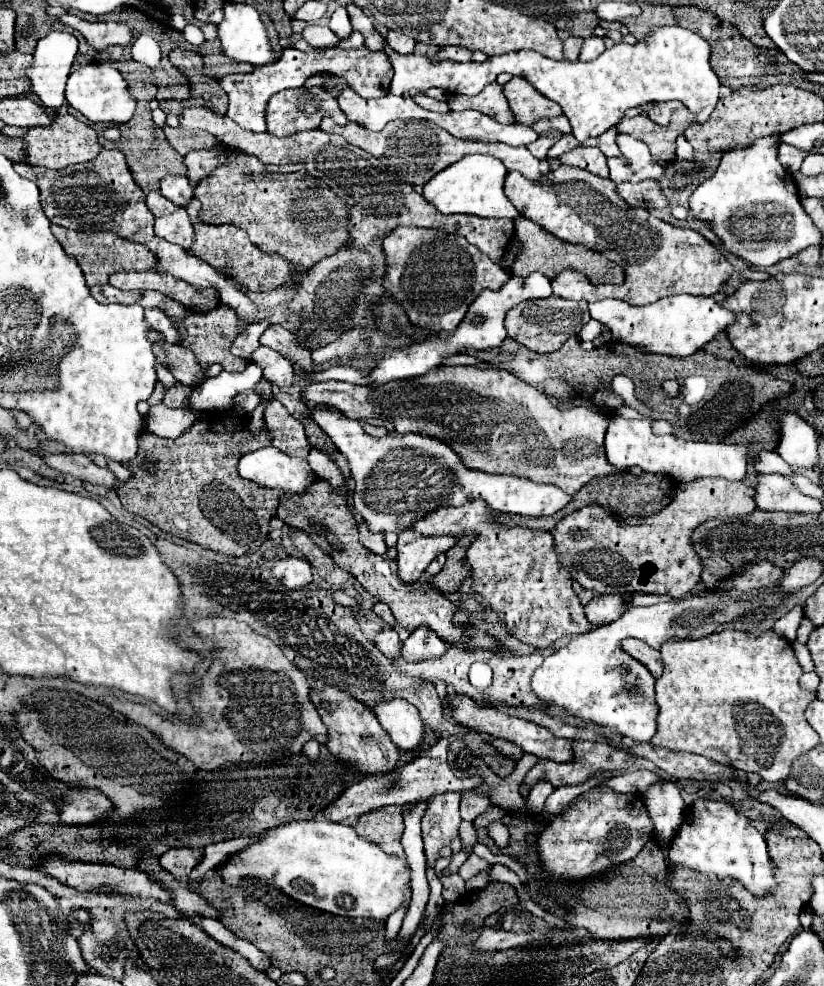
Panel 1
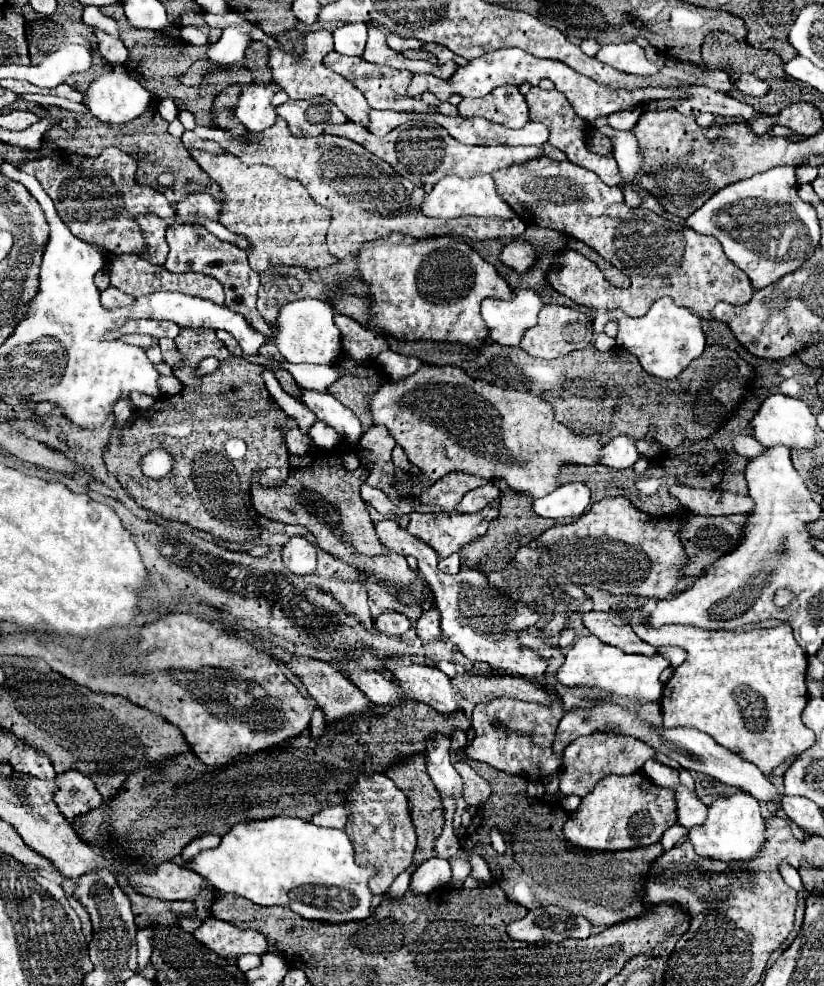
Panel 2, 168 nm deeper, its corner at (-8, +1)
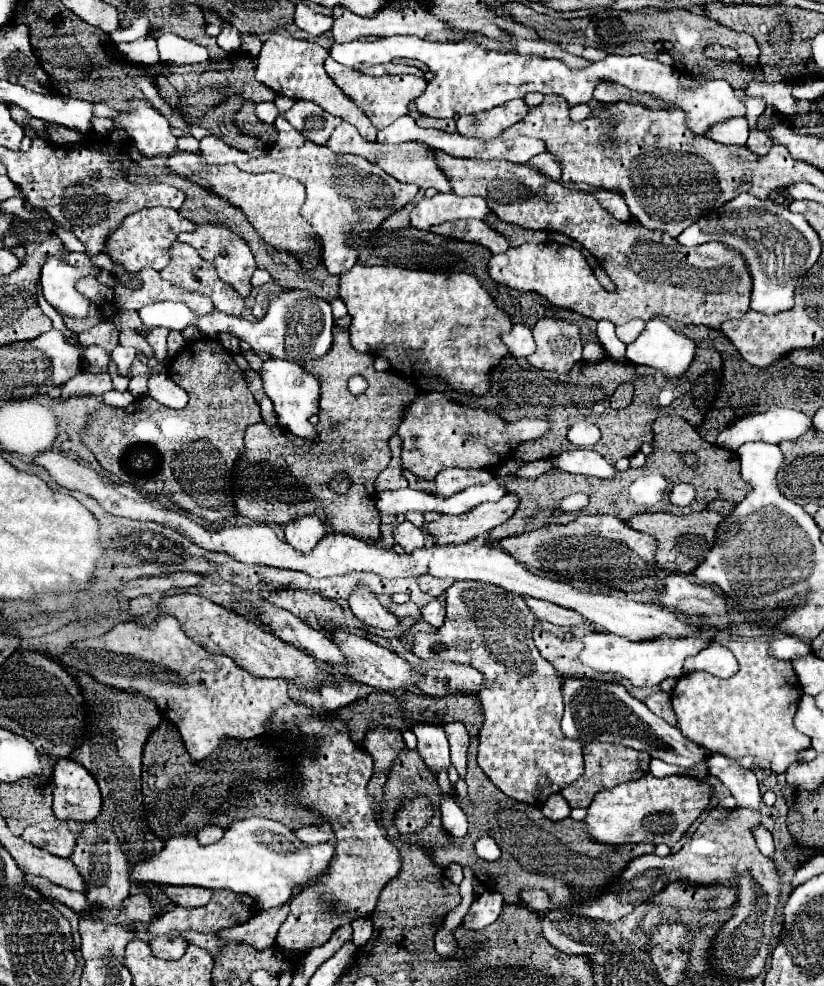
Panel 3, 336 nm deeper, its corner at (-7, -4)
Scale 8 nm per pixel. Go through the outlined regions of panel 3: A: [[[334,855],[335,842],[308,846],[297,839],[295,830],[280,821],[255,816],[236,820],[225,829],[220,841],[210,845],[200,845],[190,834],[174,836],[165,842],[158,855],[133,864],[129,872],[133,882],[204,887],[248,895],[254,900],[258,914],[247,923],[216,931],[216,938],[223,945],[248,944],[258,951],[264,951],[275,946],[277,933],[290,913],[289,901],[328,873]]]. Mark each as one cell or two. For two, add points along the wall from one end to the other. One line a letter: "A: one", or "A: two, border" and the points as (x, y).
A: two, border (288, 904), (282, 904), (259, 912)

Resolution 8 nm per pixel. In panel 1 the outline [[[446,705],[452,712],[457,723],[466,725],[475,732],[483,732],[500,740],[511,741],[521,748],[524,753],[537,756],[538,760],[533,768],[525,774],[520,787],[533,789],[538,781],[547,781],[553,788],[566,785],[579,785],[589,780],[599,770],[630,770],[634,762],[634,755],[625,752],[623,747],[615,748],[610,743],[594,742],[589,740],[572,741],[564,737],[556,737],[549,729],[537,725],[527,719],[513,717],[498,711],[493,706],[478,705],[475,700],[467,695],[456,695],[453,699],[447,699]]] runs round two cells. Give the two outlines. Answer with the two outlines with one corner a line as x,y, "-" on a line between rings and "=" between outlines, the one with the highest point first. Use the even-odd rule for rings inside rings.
456,695
451,700
447,699
446,705
457,723
466,725
475,732
489,734
496,739
511,741
511,743
518,745
524,753
535,755
538,759
555,762
569,762
574,759
573,741
564,737
556,737
542,725
537,725
527,719
506,715
493,706
478,705
467,695
=
589,740
573,741
574,759
569,762
555,762
546,759
538,759
533,768
525,774
520,787
533,789
538,781
547,781
553,785
553,788
566,785
579,785
589,780
599,770
630,770
634,762
634,755
625,752
623,747
615,748
610,743
594,742

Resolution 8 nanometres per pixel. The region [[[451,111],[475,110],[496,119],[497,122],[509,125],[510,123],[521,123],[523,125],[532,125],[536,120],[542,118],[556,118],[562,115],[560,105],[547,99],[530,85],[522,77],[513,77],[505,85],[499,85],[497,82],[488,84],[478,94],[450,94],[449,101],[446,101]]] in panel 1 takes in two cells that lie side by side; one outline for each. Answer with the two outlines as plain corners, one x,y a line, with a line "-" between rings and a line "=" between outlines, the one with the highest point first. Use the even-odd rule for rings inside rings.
515,76
502,87
509,108
511,108
513,116
515,116
516,123
530,126
536,120
556,118
558,115
562,115
560,105
547,99
544,95
540,95
522,77
=
497,82
488,84
478,94
450,94
449,101
446,102
451,111
476,109
476,111
488,115
504,125
516,122
503,93
503,87

